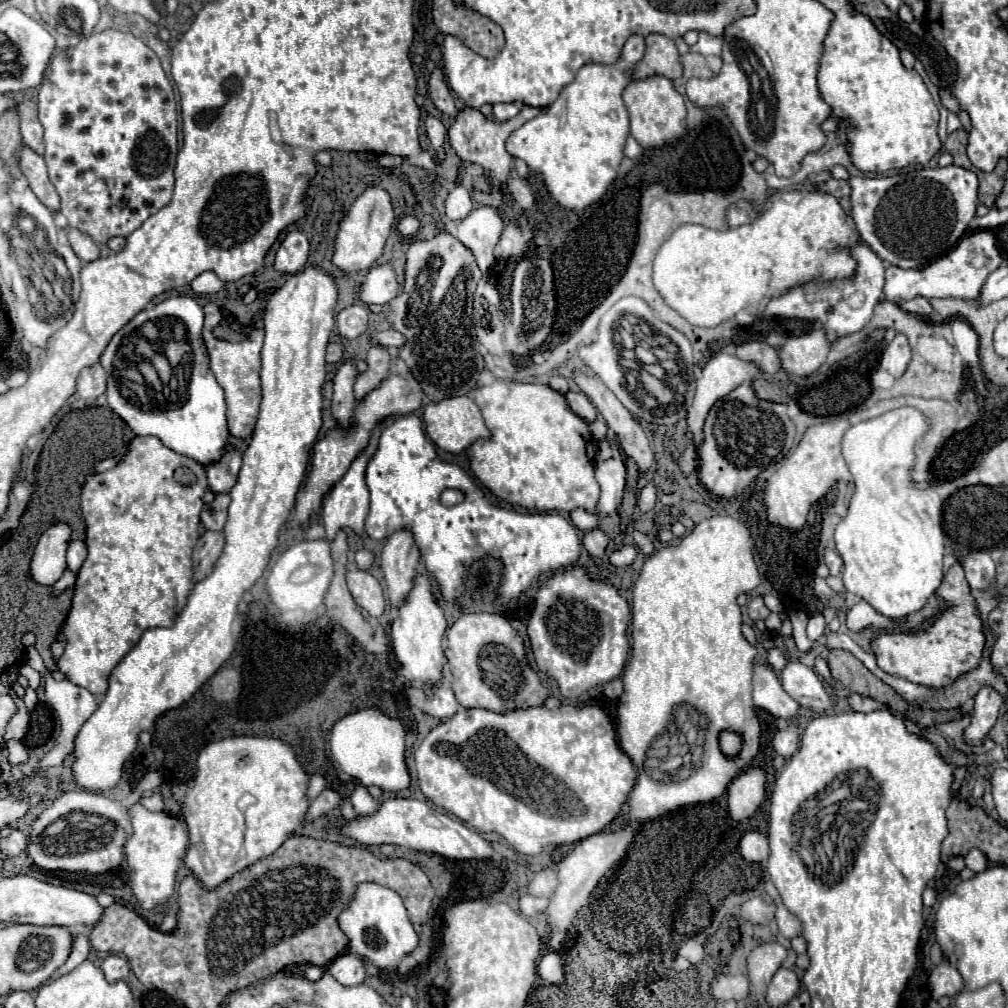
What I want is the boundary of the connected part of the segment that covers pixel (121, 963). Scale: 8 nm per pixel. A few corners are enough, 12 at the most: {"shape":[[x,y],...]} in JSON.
{"shape":[[108,955],[100,961],[106,981],[126,981],[126,957]]}

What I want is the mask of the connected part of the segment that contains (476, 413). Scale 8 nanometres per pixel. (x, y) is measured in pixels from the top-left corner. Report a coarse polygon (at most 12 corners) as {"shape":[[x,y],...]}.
{"shape":[[446,397],[424,407],[428,437],[462,453],[488,437],[476,403]]}

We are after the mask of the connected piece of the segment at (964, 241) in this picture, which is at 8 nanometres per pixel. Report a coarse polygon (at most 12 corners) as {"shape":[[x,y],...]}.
{"shape":[[974,231],[922,269],[886,269],[884,295],[976,299],[1002,265],[996,233]]}

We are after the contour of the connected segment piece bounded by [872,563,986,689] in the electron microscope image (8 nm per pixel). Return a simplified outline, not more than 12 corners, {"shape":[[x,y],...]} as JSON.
{"shape":[[960,563],[914,633],[880,631],[882,671],[930,689],[974,671],[986,643]]}

